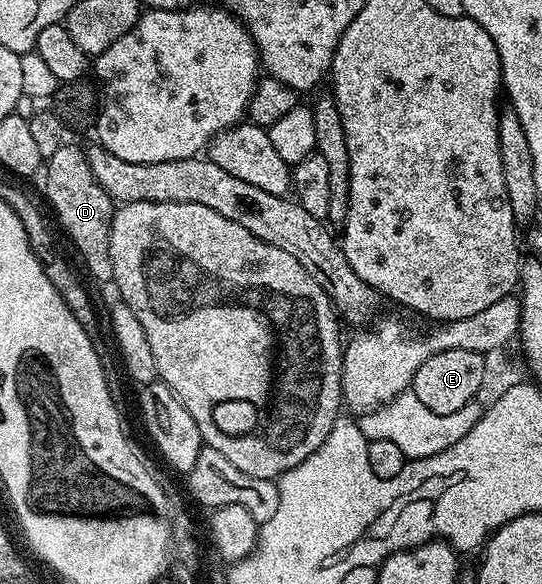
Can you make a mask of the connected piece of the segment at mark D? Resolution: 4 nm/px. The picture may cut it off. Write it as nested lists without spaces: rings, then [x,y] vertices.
[[[62,145],[59,149],[55,149],[55,153],[51,153],[49,159],[44,160],[45,195],[49,198],[49,203],[53,206],[53,211],[57,214],[57,219],[61,222],[62,229],[69,234],[69,239],[77,246],[78,253],[86,259],[86,269],[99,282],[108,284],[113,278],[113,266],[109,260],[109,230],[113,220],[115,201],[103,189],[103,185],[99,185],[99,181],[95,181],[95,177],[89,168],[89,162],[85,159],[85,151],[82,148],[69,146]]]

